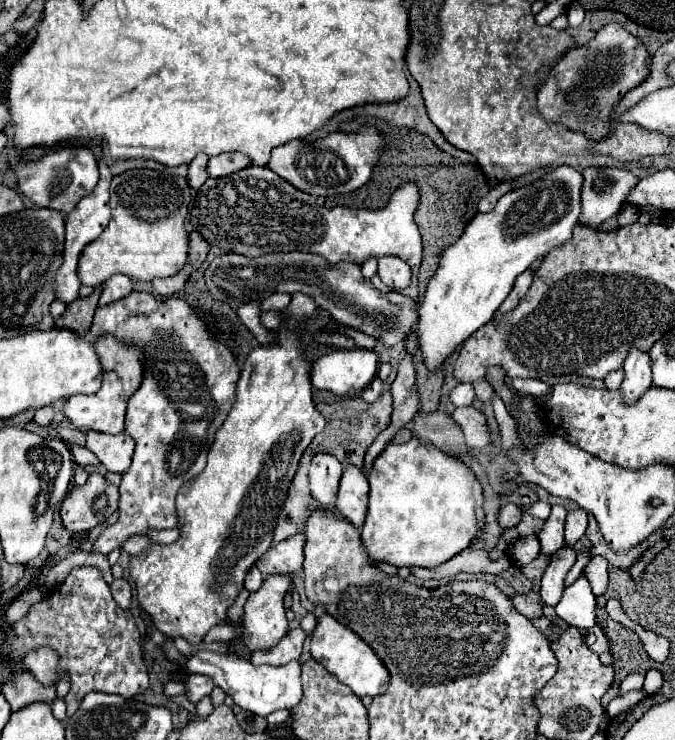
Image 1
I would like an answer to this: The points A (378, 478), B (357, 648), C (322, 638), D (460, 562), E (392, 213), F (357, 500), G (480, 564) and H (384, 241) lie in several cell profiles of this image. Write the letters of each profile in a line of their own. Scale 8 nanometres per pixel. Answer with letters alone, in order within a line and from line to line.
A
B C
D G
E H
F

